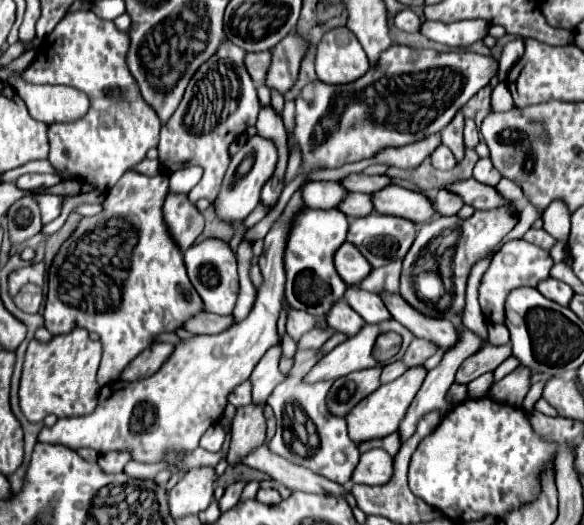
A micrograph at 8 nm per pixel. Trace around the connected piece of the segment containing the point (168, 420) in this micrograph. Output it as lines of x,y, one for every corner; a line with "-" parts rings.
304,184
292,194
288,206
264,238
264,252
258,262
264,284
258,288
258,298
248,318
216,336
186,338
184,344
176,346
172,360
168,360
154,376
136,382
116,380
104,386
92,416
62,418
52,428
42,428
38,440
64,444
68,448
86,446
98,454
126,450
134,462
154,464
166,462
168,452
192,452
198,448
200,436
224,414
232,390
248,380
262,354
270,346
278,344
276,322
282,310
280,300
286,286
284,252
292,224
306,206
300,194
302,188

